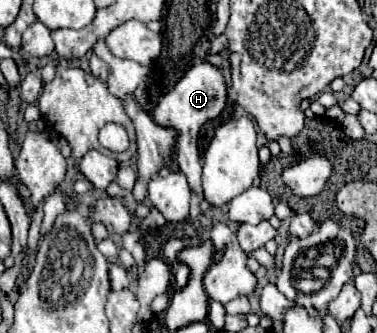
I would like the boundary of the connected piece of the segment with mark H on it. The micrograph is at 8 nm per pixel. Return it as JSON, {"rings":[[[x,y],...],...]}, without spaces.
{"rings":[[[199,62],[191,68],[187,68],[187,72],[181,76],[181,80],[175,84],[175,88],[171,92],[167,92],[155,106],[153,110],[153,120],[161,126],[171,126],[175,128],[179,134],[177,138],[177,162],[181,172],[185,174],[185,178],[189,180],[191,190],[203,194],[201,190],[201,158],[199,158],[199,150],[197,150],[197,142],[199,142],[199,128],[209,122],[219,118],[219,114],[225,110],[227,106],[227,86],[225,86],[225,78],[221,74],[221,70],[209,62]]]}

